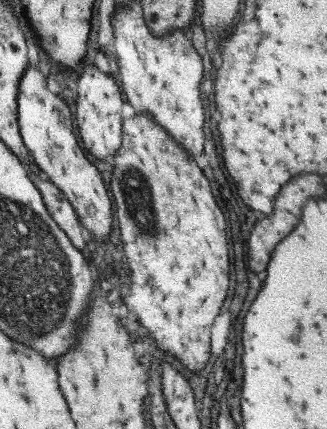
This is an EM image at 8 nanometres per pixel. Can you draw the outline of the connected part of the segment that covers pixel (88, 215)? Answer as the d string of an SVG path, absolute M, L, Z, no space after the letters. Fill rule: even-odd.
M28 63L28 68L20 79L17 96L20 134L41 173L49 176L51 183L64 193L79 222L88 229L93 247L95 241L107 241L111 233L111 198L107 197L99 169L89 161L86 157L88 154L83 152L79 141L75 139L69 107L62 98L47 88L46 79L37 70L37 66Z

